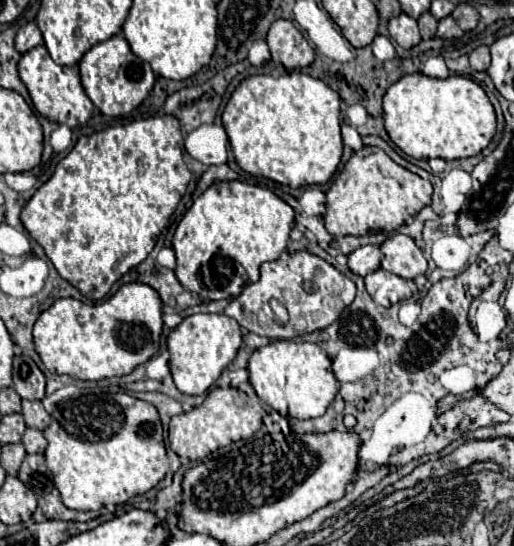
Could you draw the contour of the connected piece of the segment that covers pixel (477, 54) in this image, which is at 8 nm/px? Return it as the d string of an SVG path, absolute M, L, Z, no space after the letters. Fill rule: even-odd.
M481 45L481 47L477 47L475 51L471 51L469 61L471 61L471 67L473 67L475 71L487 71L487 67L489 67L489 63L491 63L489 47L487 47L487 45Z

